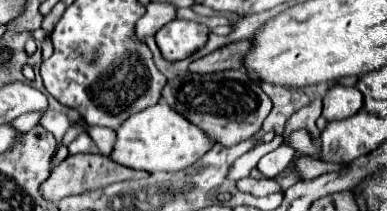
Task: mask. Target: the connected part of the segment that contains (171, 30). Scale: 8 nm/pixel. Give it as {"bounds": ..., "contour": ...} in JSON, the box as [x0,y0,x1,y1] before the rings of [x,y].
{"bounds":[156,20,208,62],"contour":[[[172,20],[156,32],[156,44],[168,62],[184,60],[198,52],[208,40],[208,28],[198,22]]]}

